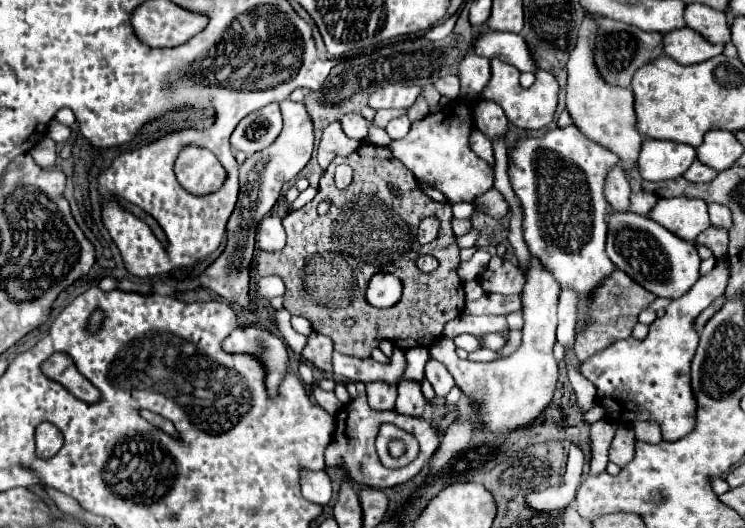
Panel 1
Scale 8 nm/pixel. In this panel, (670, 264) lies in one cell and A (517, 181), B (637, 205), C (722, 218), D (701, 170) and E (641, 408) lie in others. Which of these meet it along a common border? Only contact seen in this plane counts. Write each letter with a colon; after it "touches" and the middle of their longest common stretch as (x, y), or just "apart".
A: touches (606, 241)
B: touches (638, 213)
C: apart
D: apart
E: touches (687, 292)

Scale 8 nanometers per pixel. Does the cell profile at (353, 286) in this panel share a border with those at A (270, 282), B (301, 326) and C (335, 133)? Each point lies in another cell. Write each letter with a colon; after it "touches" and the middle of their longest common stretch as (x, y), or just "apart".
A: touches (278, 276)
B: touches (306, 318)
C: touches (349, 154)

